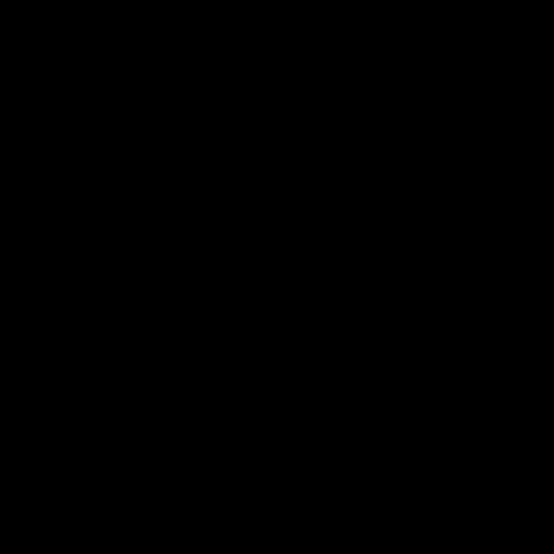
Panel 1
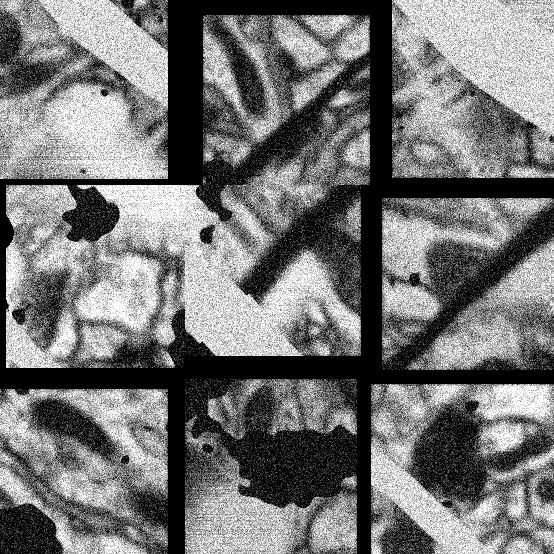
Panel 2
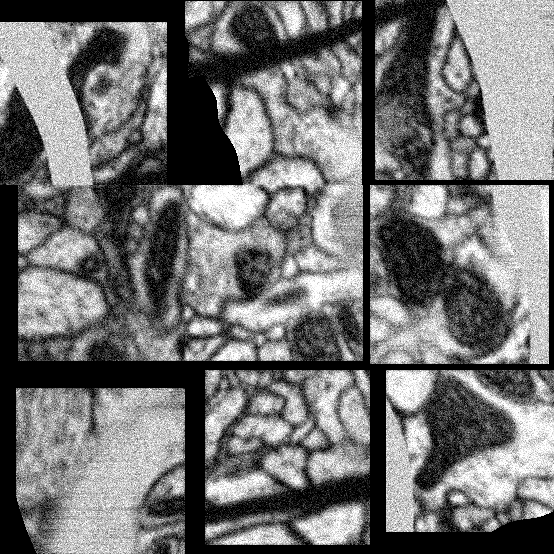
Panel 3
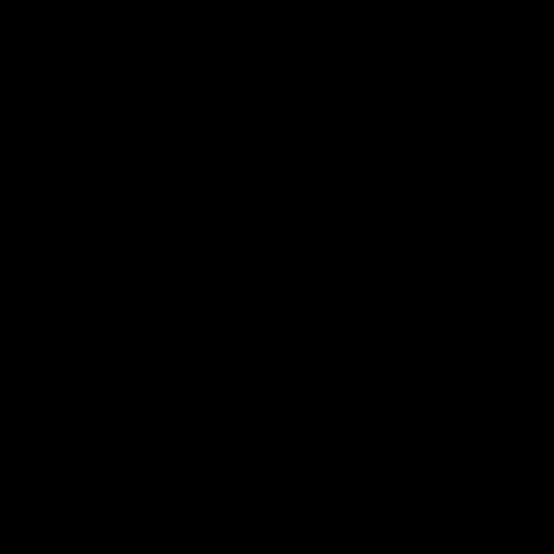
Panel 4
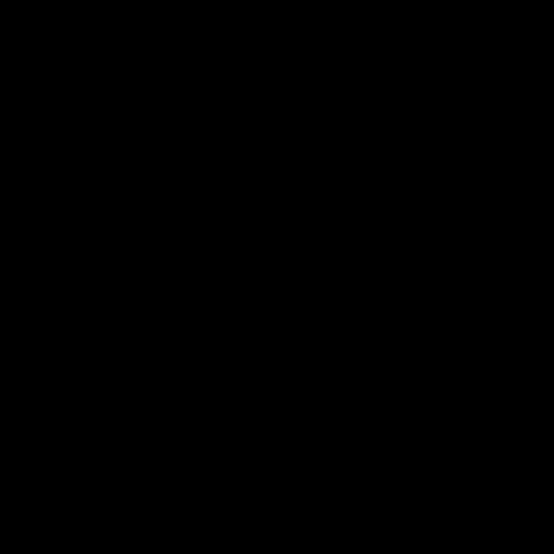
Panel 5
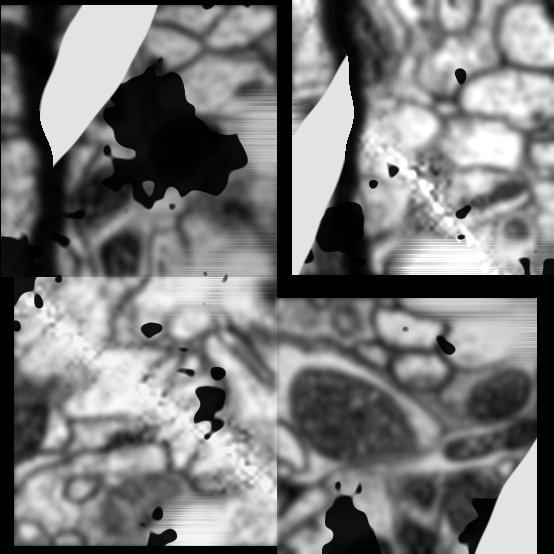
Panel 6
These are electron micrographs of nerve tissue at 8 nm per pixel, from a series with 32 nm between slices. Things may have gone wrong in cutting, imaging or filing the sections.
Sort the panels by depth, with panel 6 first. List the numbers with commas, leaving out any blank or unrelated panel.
6, 2, 3

